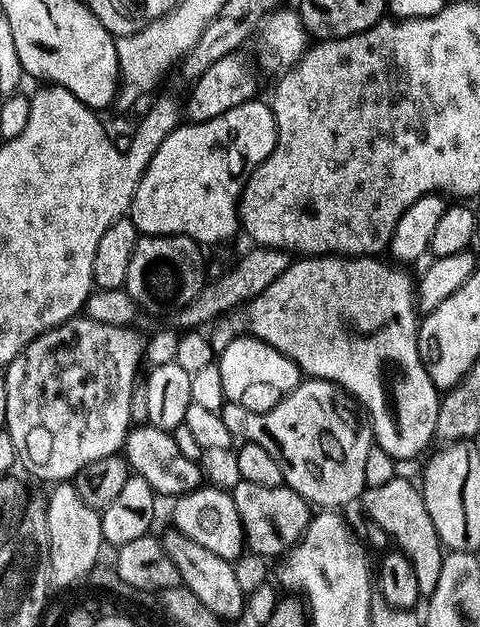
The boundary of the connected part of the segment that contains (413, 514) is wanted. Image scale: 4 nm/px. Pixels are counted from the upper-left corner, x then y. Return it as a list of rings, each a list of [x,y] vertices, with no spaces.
[[[395,477],[384,485],[367,487],[360,496],[361,503],[366,510],[365,518],[380,525],[384,533],[390,535],[393,546],[402,551],[408,561],[412,561],[420,593],[423,597],[429,597],[440,581],[444,548],[436,533],[436,525],[432,525],[432,517],[428,517],[428,505],[424,505],[419,484]]]

